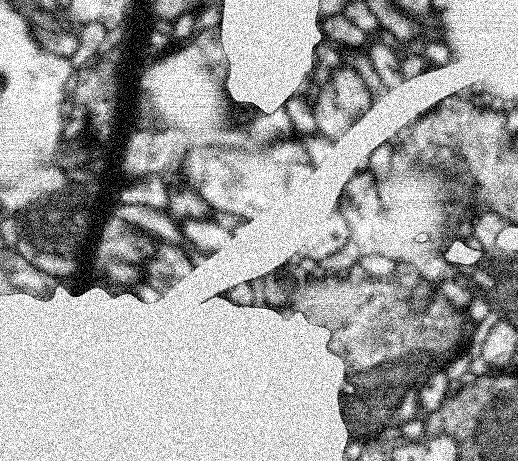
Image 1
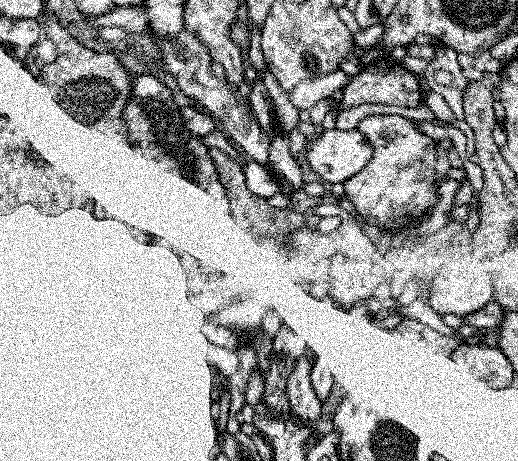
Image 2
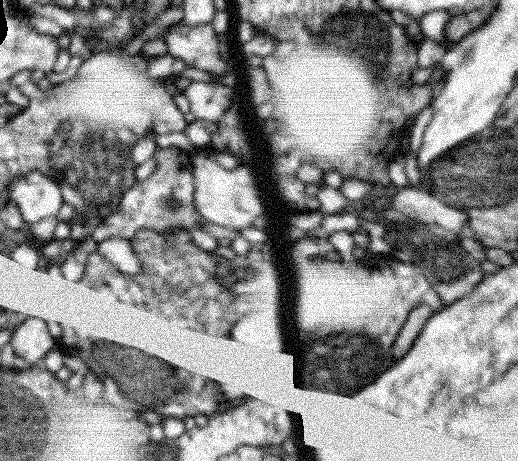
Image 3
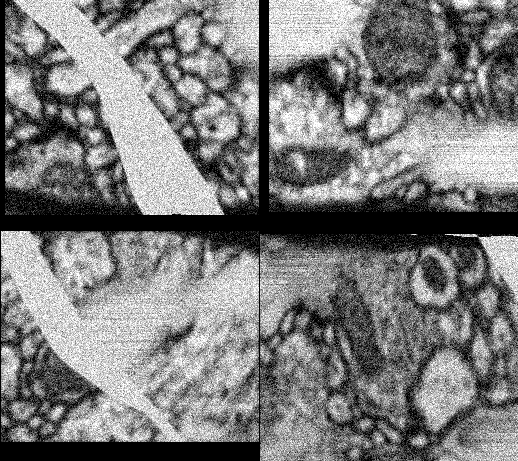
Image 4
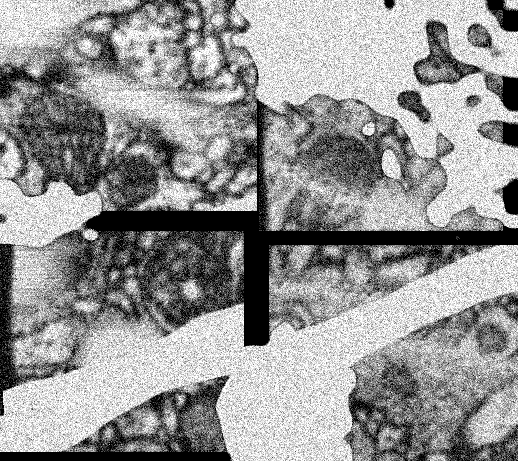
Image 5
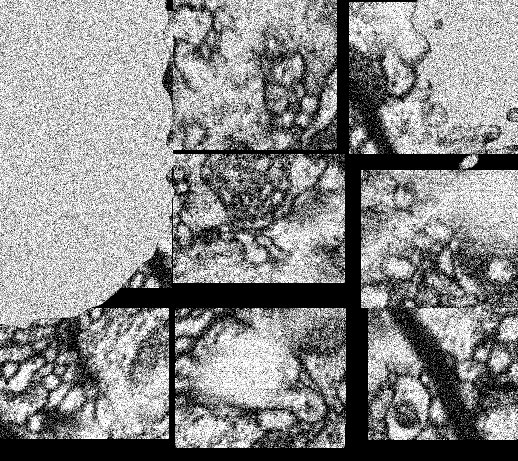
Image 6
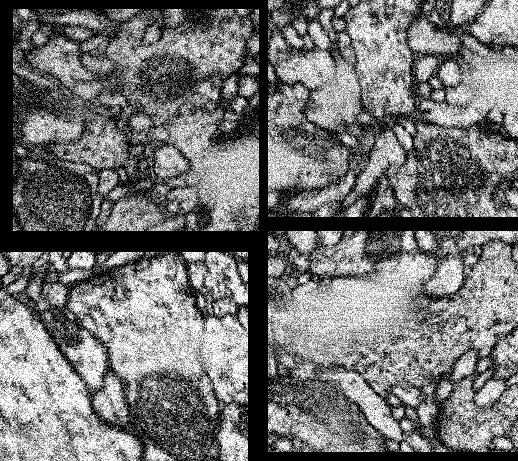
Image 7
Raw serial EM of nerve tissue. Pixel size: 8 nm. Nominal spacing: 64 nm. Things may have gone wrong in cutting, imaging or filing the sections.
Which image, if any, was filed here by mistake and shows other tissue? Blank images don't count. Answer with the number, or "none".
2

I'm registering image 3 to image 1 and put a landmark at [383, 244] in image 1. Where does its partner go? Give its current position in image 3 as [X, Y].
[156, 208]

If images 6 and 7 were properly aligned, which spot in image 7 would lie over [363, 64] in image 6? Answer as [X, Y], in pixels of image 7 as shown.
[146, 392]

